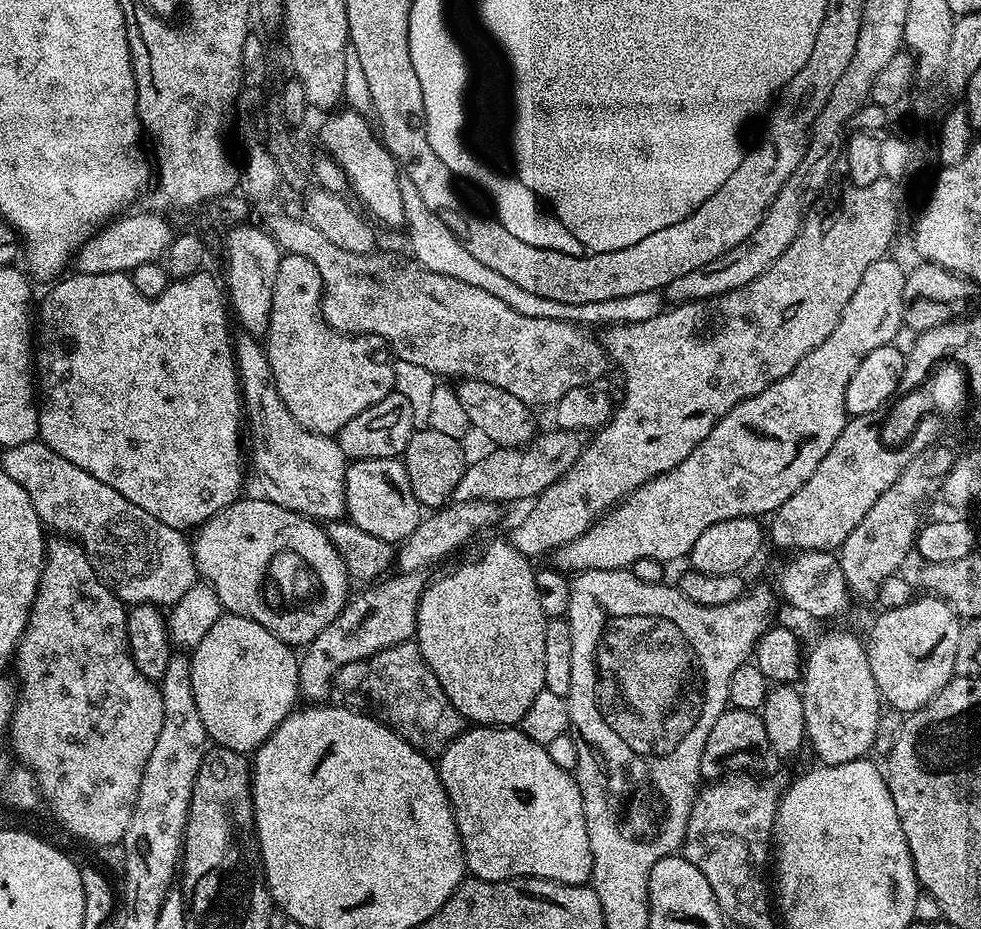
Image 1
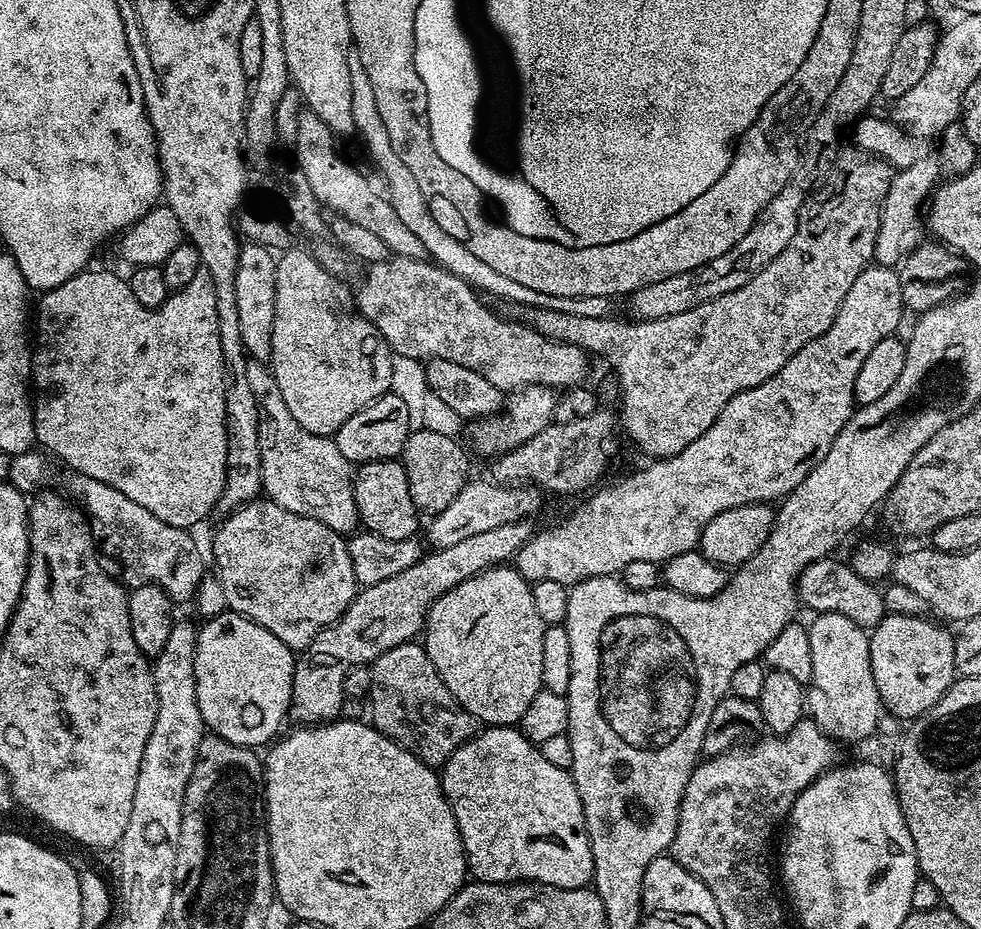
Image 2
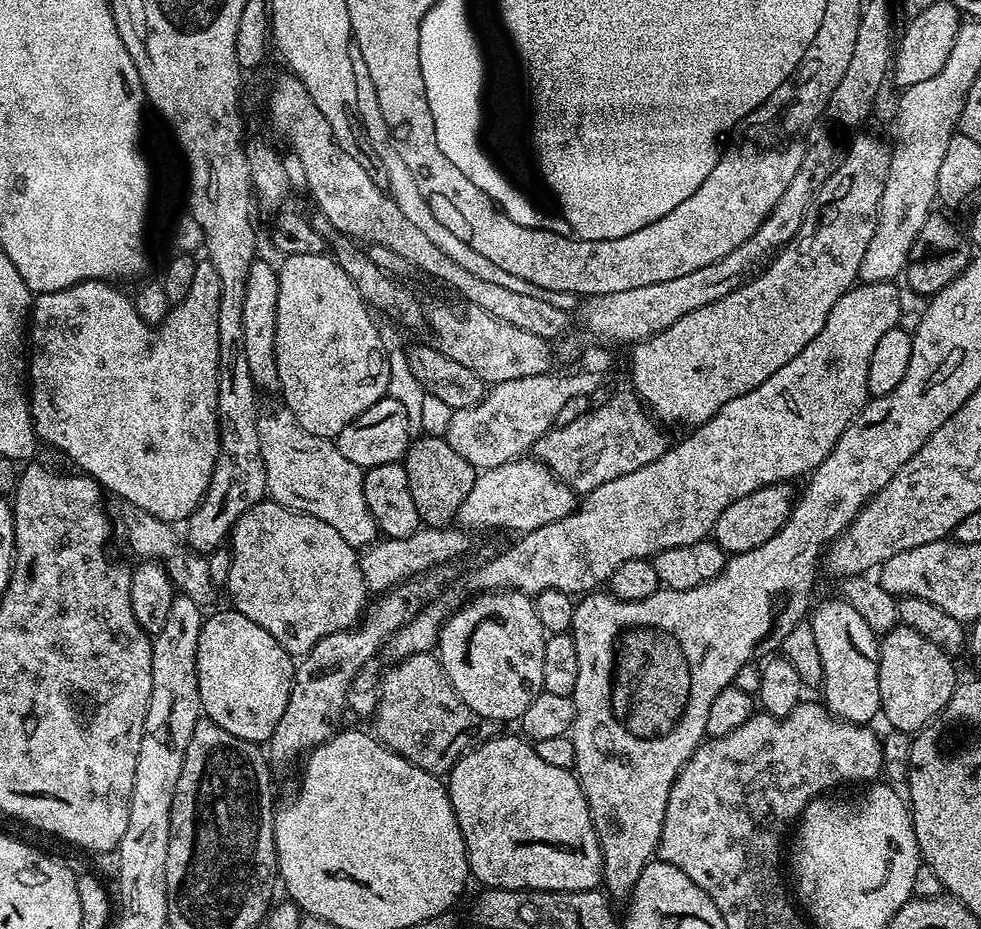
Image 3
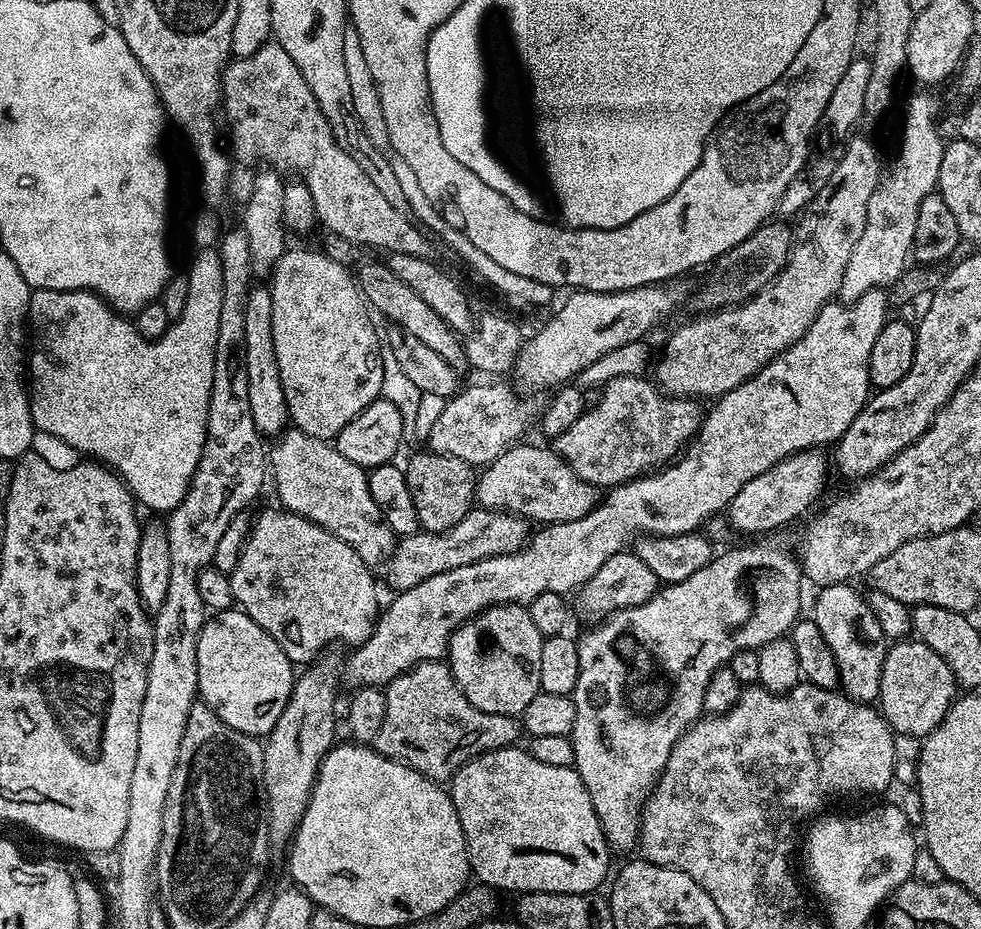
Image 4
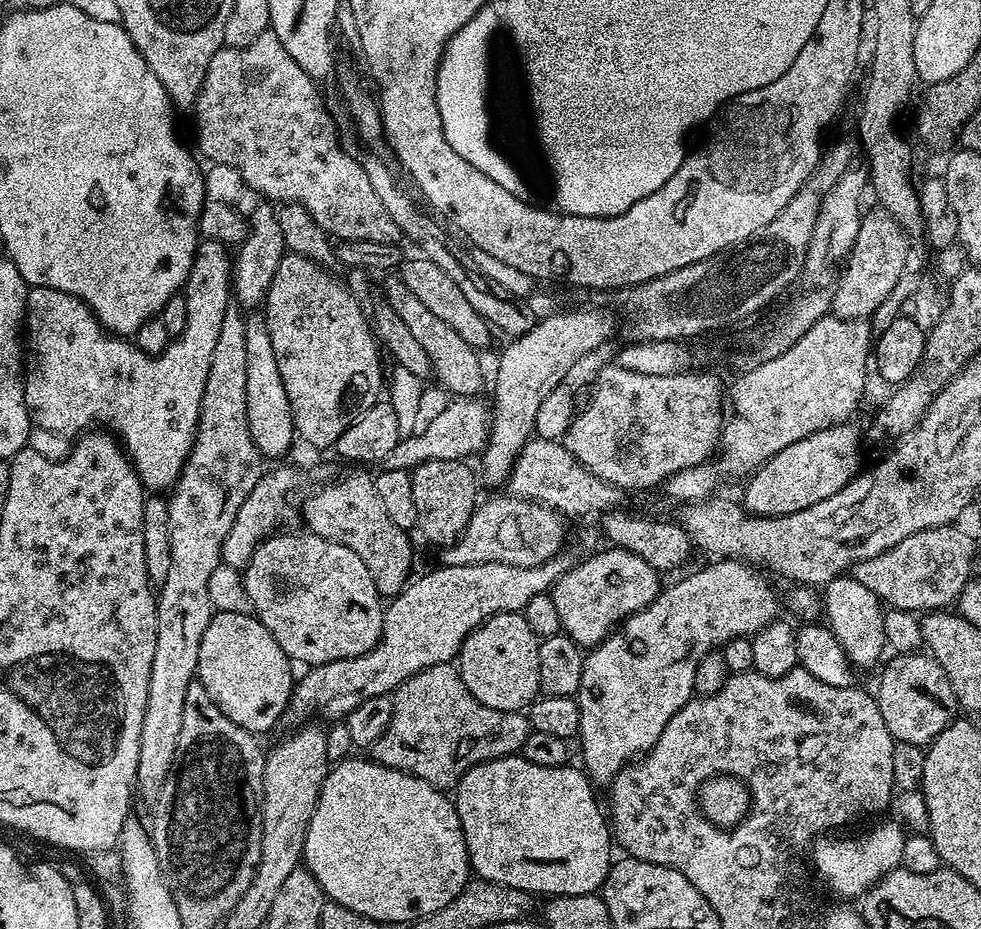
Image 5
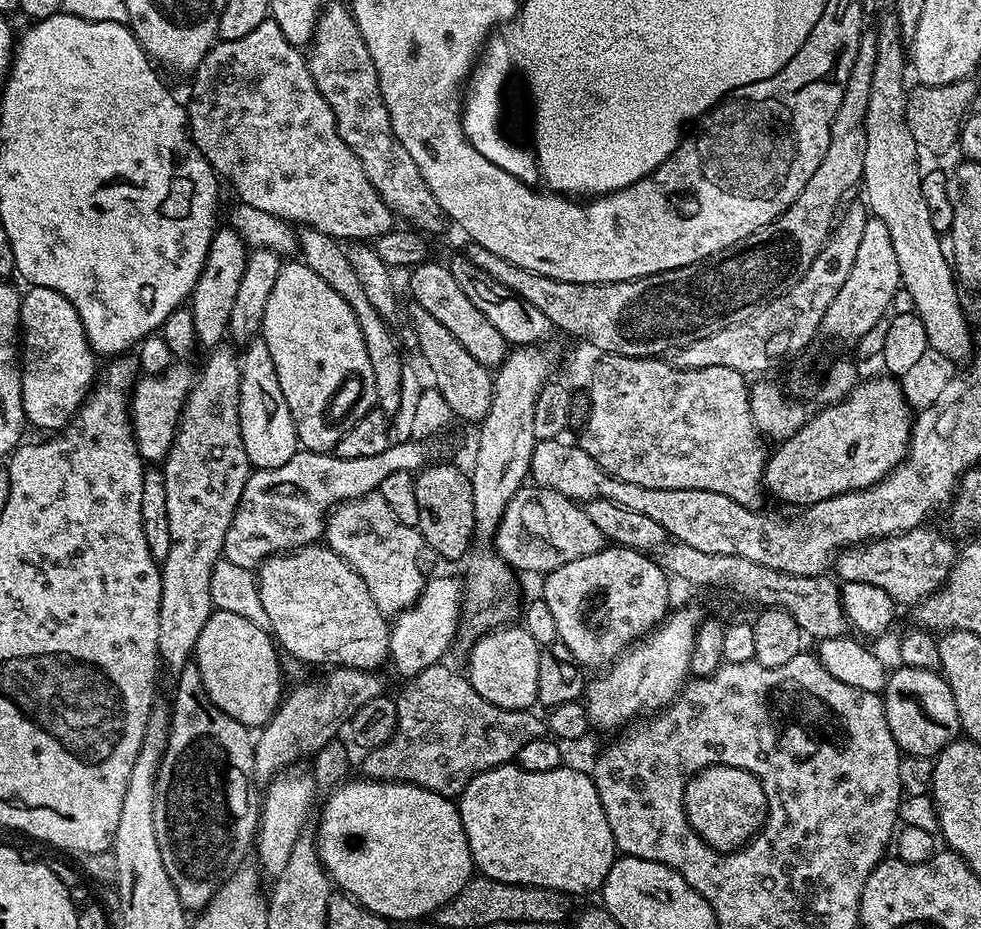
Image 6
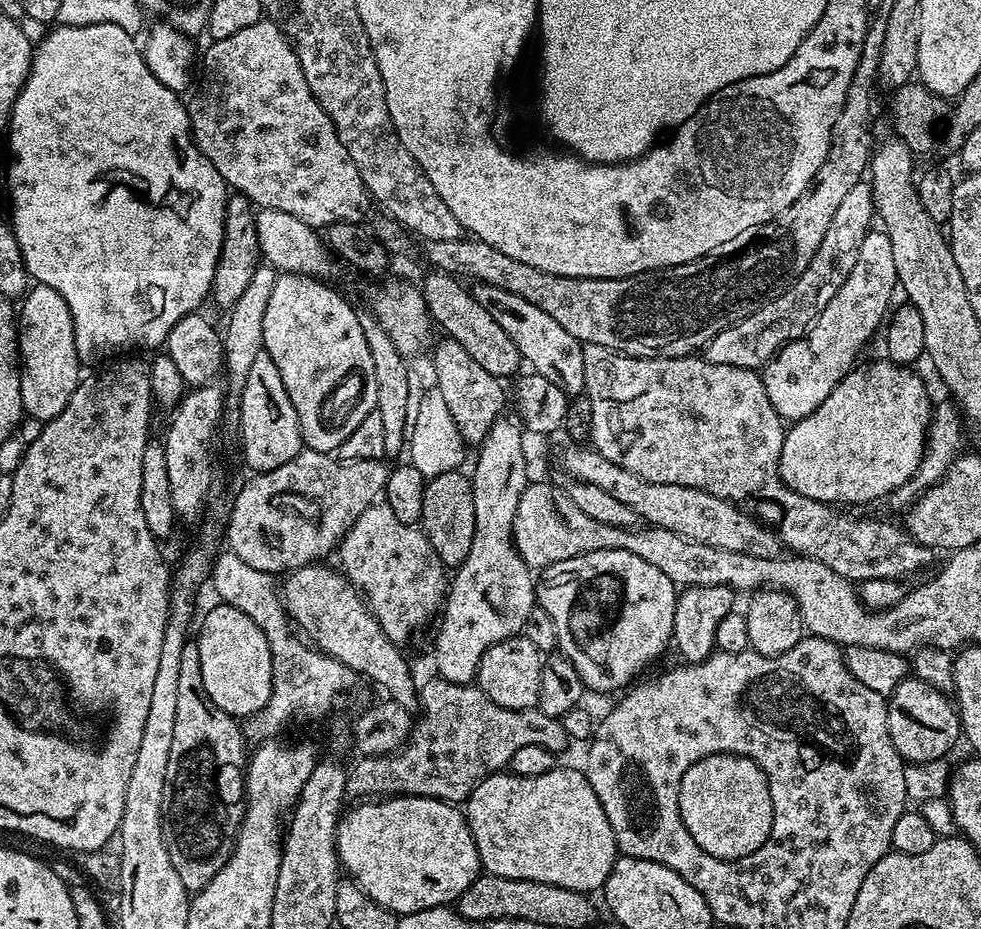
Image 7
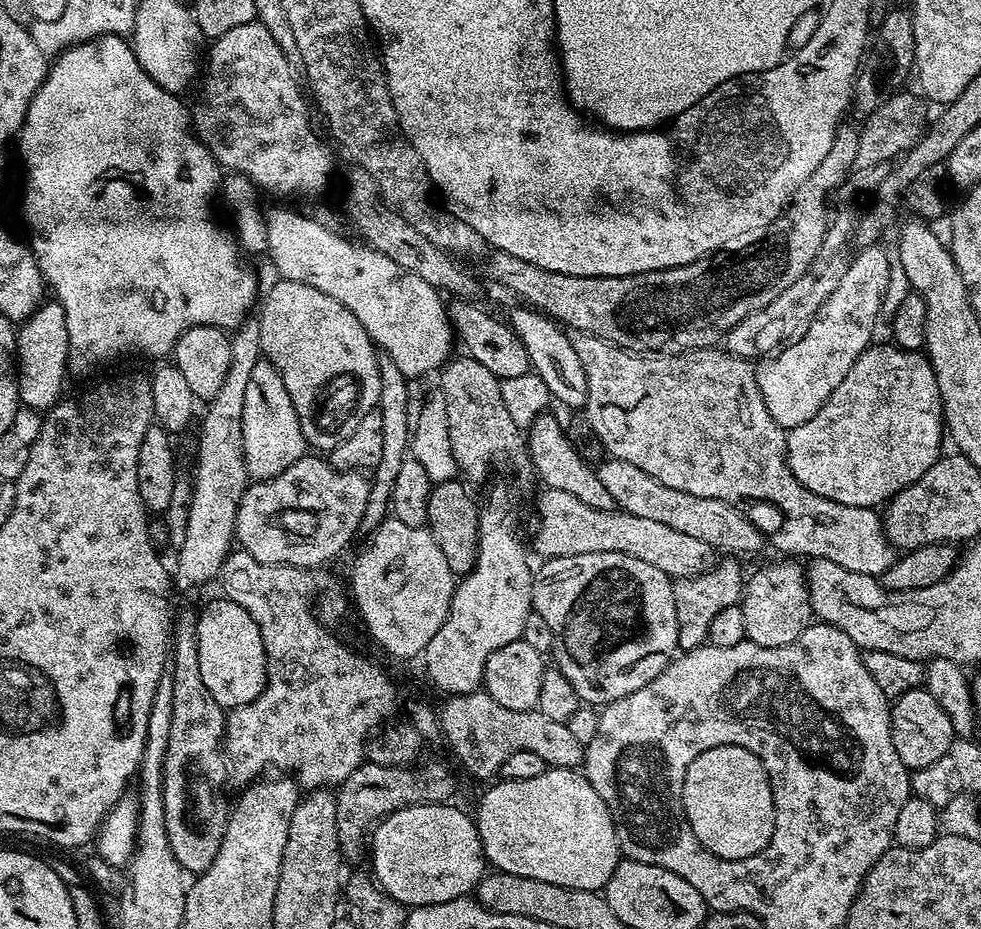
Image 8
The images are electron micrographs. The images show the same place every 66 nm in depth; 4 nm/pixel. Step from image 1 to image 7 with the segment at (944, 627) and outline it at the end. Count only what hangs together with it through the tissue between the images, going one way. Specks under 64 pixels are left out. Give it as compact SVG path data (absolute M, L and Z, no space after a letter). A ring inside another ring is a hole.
M905 678L887 697L887 702L890 742L894 742L894 750L898 750L905 762L943 760L955 746L956 739L961 739L957 705L945 693L934 690L934 686L915 678Z

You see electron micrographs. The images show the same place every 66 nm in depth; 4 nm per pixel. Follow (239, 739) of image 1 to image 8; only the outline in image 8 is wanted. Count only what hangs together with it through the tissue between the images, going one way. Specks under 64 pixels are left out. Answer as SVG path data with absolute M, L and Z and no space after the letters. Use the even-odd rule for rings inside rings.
M227 598L212 600L198 612L198 667L202 670L202 682L218 706L231 710L246 706L258 698L264 689L266 678L266 654L262 634L254 618Z

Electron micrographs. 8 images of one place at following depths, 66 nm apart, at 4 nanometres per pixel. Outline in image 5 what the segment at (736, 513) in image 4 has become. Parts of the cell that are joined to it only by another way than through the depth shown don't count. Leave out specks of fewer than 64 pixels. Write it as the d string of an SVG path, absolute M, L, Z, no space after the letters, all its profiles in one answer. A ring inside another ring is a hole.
M855 423L835 424L826 430L818 430L798 442L794 446L786 446L786 450L778 450L774 458L770 458L755 472L747 477L748 485L744 488L742 503L747 512L754 516L785 516L798 510L806 510L814 506L814 502L822 502L834 494L838 494L861 471L860 465L860 432Z

